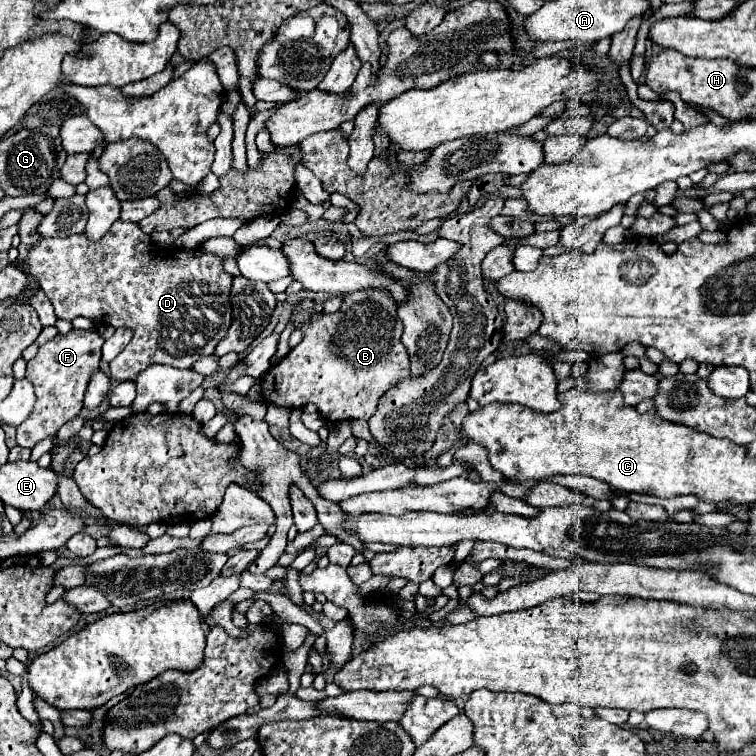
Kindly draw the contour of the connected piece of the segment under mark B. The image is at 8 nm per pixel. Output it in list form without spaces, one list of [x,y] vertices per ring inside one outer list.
[[[357,291],[347,295],[341,309],[335,313],[313,313],[301,323],[303,341],[287,353],[287,357],[271,367],[263,377],[263,397],[269,403],[287,409],[299,409],[307,403],[317,405],[319,413],[329,421],[369,419],[379,405],[379,399],[409,375],[409,357],[401,343],[403,323],[397,317],[397,305],[385,291]]]

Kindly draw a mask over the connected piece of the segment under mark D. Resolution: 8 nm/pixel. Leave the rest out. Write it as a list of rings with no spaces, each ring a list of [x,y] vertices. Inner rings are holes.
[[[117,219],[113,223],[113,227],[109,229],[109,233],[105,235],[105,239],[101,241],[95,241],[91,243],[89,239],[85,239],[85,235],[71,235],[67,239],[41,239],[39,243],[31,245],[29,253],[25,259],[17,259],[15,265],[29,273],[33,279],[37,279],[39,287],[45,291],[45,295],[49,297],[49,301],[53,303],[55,307],[55,315],[57,319],[65,319],[65,321],[71,321],[73,317],[89,317],[89,319],[95,319],[95,321],[103,321],[107,325],[115,325],[115,327],[131,327],[135,331],[135,337],[131,339],[131,343],[123,349],[121,355],[117,355],[113,361],[111,361],[111,375],[117,379],[117,381],[129,381],[133,379],[139,371],[143,371],[147,365],[151,363],[165,363],[165,365],[171,365],[171,367],[179,367],[179,369],[189,369],[197,359],[181,359],[181,357],[203,357],[203,355],[211,355],[215,351],[215,345],[217,341],[221,341],[229,329],[229,323],[231,323],[231,301],[229,301],[229,293],[231,293],[231,281],[233,277],[231,275],[225,275],[223,273],[223,261],[217,257],[217,255],[209,255],[209,253],[199,253],[199,249],[181,249],[181,247],[157,247],[151,243],[149,235],[145,235],[137,223],[127,223],[127,221],[121,221]]]

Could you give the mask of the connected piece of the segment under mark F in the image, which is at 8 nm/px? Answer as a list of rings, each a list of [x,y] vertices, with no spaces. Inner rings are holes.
[[[71,329],[67,335],[57,333],[51,341],[39,347],[37,355],[31,361],[27,361],[25,377],[33,383],[37,401],[33,405],[29,419],[25,419],[25,423],[17,427],[19,447],[31,449],[37,441],[49,435],[55,435],[69,419],[79,415],[83,407],[83,395],[87,389],[87,383],[93,371],[99,369],[101,347],[103,347],[103,337],[97,331]]]

